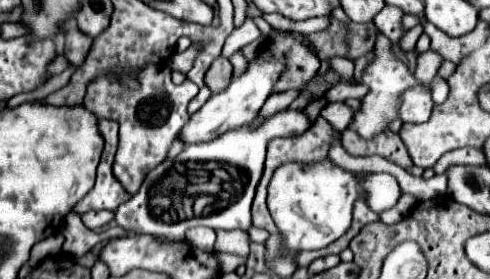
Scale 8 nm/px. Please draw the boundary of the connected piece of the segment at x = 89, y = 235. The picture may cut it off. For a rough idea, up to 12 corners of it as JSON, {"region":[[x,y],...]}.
{"region":[[77,211],[65,219],[63,251],[81,257],[93,245],[123,237],[119,226],[87,229]]}

